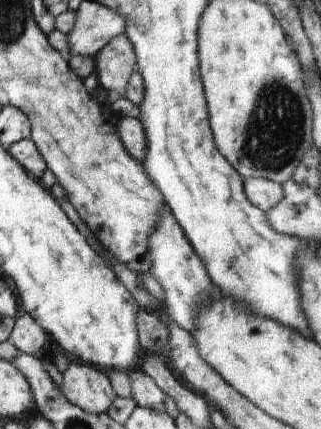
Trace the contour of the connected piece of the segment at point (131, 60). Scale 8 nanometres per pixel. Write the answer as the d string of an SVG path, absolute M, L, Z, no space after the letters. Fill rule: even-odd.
M123 33L114 37L94 57L95 75L107 91L117 91L120 97L126 93L126 85L136 65L134 46Z

